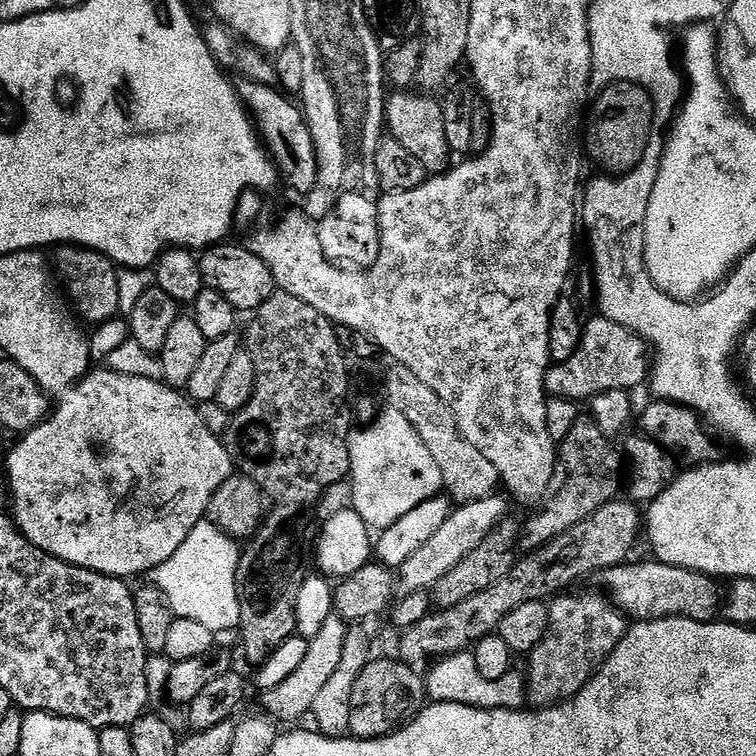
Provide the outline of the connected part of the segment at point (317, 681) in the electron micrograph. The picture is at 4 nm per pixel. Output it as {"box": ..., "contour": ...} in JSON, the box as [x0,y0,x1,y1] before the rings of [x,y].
{"box":[260,614,349,722],"contour":[[[333,614],[314,634],[314,638],[308,641],[306,658],[299,663],[298,668],[281,685],[265,691],[260,697],[260,704],[265,713],[271,716],[277,722],[283,720],[300,720],[305,715],[311,713],[317,695],[325,683],[333,676],[334,670],[337,669],[338,662],[341,661],[342,646],[345,645],[346,632],[349,625],[341,620],[339,616]]]}

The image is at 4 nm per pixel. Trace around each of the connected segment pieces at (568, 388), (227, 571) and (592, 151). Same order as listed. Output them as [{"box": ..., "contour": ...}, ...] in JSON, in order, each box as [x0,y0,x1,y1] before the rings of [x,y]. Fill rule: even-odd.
[{"box":[544,315,650,402],"contour":[[[602,315],[593,316],[592,321],[583,325],[580,345],[574,354],[565,361],[553,363],[545,374],[544,391],[549,397],[588,402],[606,390],[628,392],[649,379],[650,348],[642,337]]]},{"box":[154,522,241,634],"contour":[[[201,522],[186,534],[186,542],[162,562],[154,573],[155,587],[159,588],[173,617],[202,622],[213,634],[239,629],[240,599],[236,589],[236,571],[241,545],[218,526]]]},{"box":[586,82,654,177],"contour":[[[619,82],[607,85],[601,92],[604,93],[597,100],[595,97],[586,120],[586,152],[605,168],[605,173],[620,177],[634,171],[647,150],[654,127],[652,96],[641,84]]]}]

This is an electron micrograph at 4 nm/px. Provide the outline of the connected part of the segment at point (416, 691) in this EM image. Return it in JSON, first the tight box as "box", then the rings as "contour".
{"box":[349,658,426,740],"contour":[[[372,658],[354,684],[353,698],[350,699],[349,733],[358,740],[376,740],[380,736],[395,732],[405,722],[415,720],[420,709],[426,704],[425,677],[419,676],[416,672],[419,671],[413,665],[406,664],[399,658],[393,660]]]}

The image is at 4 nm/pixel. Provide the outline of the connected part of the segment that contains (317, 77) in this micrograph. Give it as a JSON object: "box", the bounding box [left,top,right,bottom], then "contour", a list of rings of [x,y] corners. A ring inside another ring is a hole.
{"box":[299,50,348,222],"contour":[[[300,50],[303,59],[303,83],[299,92],[300,105],[304,119],[310,126],[311,137],[314,140],[315,156],[318,162],[318,178],[312,191],[305,195],[305,215],[311,217],[314,222],[319,222],[333,209],[346,185],[348,172],[348,150],[346,148],[347,133],[341,122],[340,107],[337,104],[336,91],[328,78],[325,63],[322,62],[322,54],[316,52],[314,56],[306,56],[304,50]]]}

